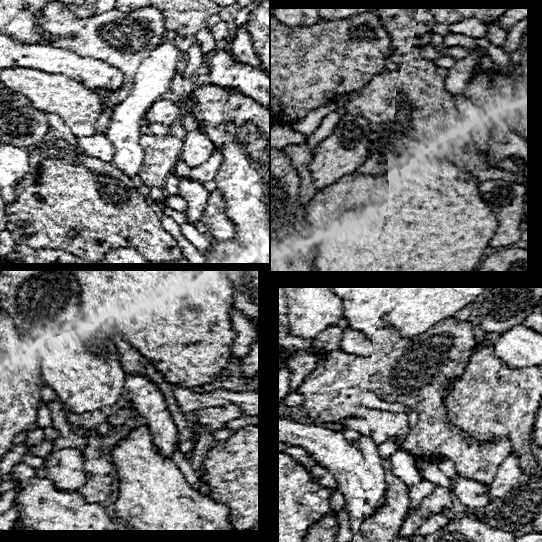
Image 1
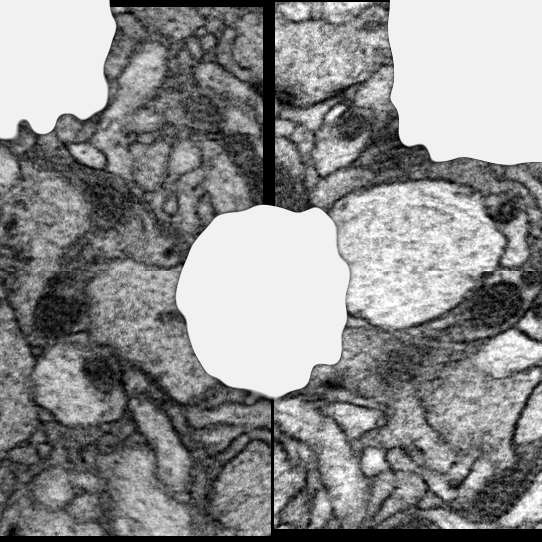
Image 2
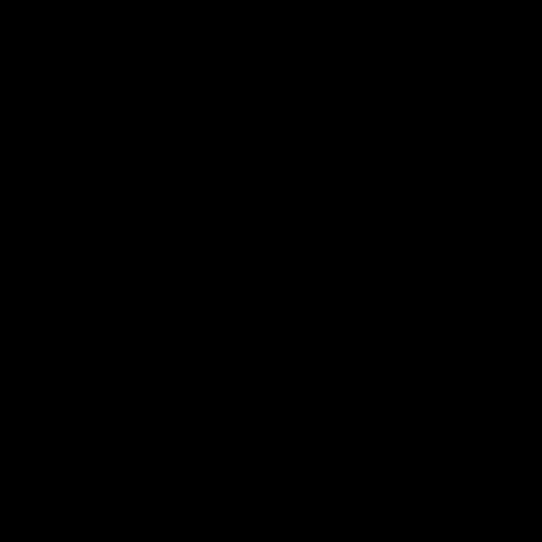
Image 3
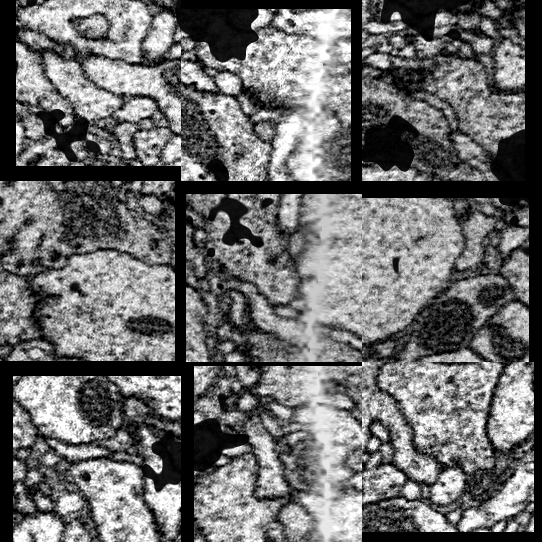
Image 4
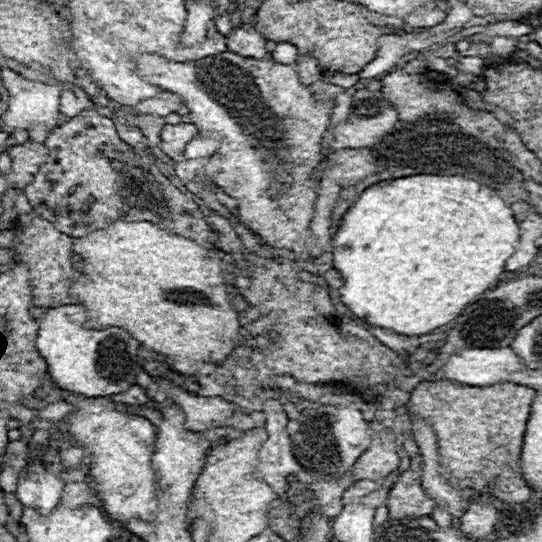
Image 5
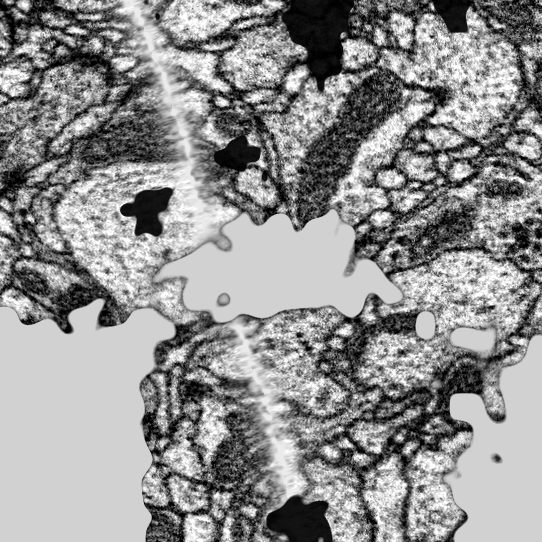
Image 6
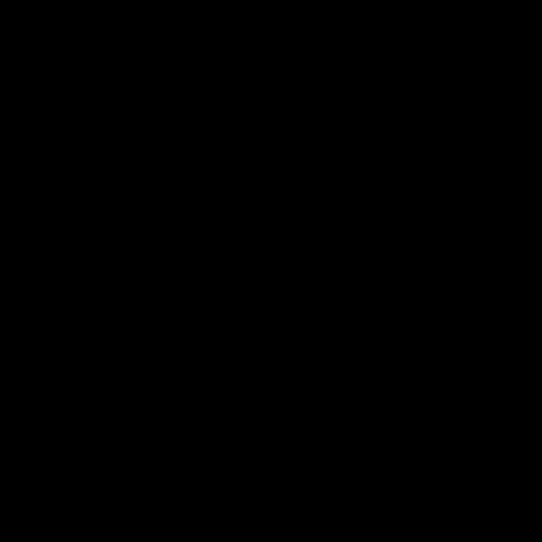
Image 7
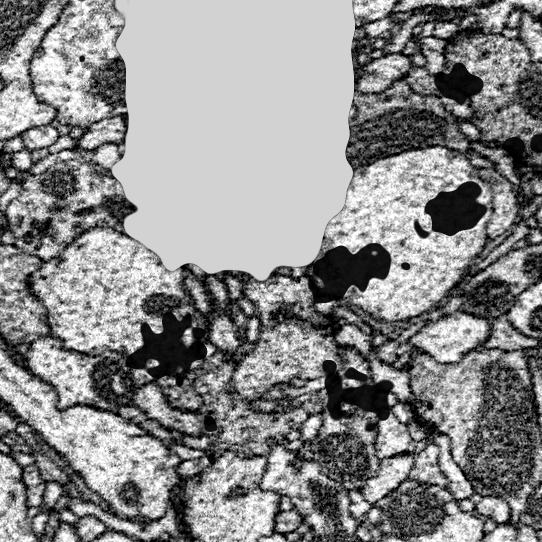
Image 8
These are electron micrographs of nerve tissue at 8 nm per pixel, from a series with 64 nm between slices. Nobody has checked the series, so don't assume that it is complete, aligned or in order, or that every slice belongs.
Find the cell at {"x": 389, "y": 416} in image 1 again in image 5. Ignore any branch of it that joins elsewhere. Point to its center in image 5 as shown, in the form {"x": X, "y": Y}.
{"x": 328, "y": 442}

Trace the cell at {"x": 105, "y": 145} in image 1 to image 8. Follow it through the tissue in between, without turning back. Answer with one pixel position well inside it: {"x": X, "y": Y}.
{"x": 109, "y": 157}

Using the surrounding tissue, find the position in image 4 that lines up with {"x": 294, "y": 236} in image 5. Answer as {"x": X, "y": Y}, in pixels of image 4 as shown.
{"x": 255, "y": 270}

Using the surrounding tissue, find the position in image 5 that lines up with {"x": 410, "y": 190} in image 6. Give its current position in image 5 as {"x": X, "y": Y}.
{"x": 179, "y": 161}

